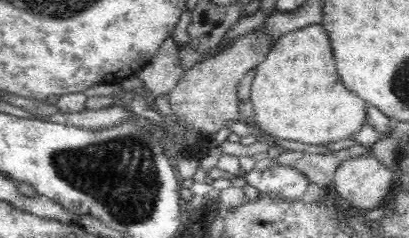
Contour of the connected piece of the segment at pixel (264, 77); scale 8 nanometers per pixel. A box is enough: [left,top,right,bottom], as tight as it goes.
[250,23,367,145]

